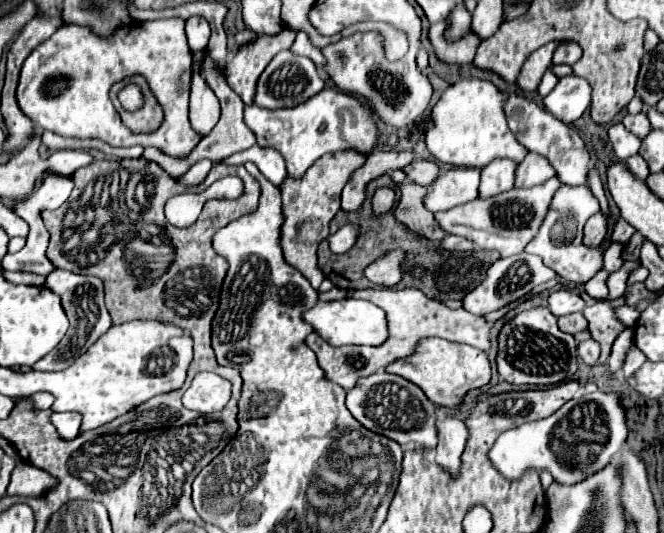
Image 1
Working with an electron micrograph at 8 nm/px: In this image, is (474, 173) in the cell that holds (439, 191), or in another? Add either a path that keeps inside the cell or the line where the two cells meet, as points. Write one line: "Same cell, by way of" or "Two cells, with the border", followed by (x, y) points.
Same cell, by way of (449, 189)

